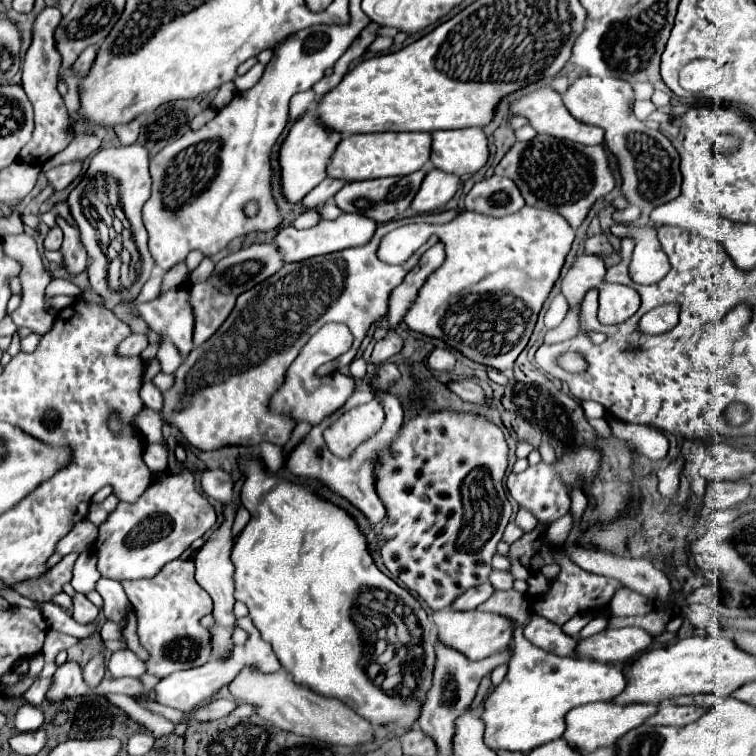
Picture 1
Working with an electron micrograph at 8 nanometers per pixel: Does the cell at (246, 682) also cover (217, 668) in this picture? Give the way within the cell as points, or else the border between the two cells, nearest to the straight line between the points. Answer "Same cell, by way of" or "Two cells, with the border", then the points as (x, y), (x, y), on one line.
Two cells, with the border (228, 686), (241, 674), (241, 671), (244, 671), (246, 669), (257, 670), (260, 674), (276, 673), (277, 671), (280, 671), (282, 669)

